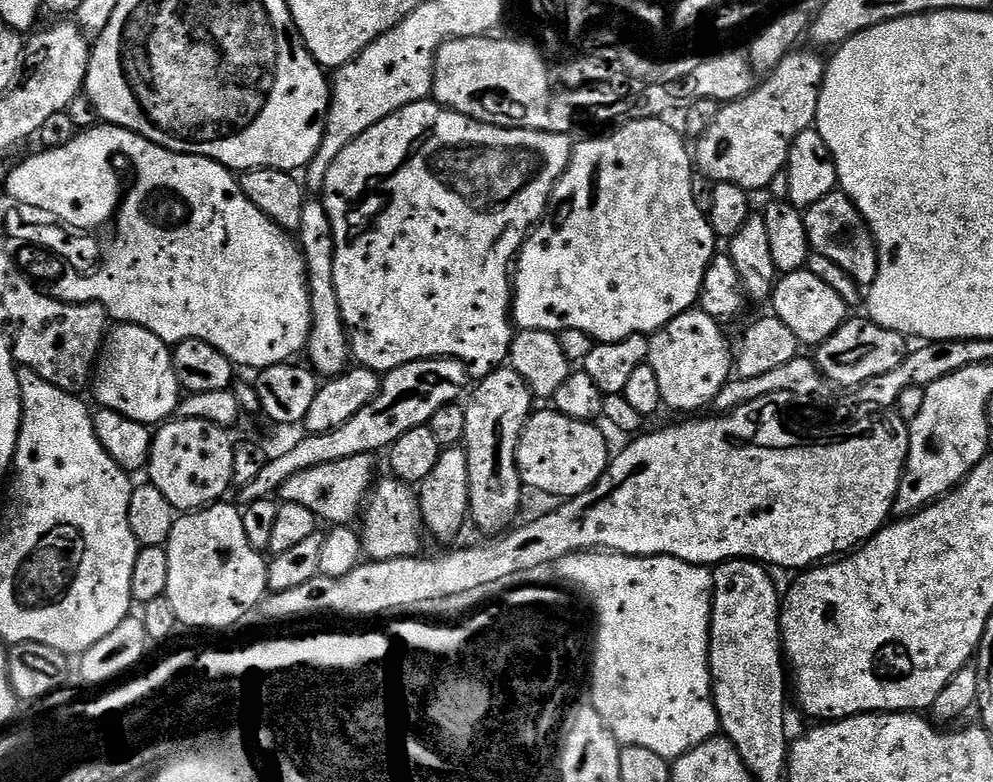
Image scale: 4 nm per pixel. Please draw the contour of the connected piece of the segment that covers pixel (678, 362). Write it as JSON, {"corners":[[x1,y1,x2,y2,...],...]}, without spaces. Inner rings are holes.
{"corners":[[689,310,678,314,664,328,651,333,648,341,648,364,658,378,658,387,662,389,663,407,677,408,684,414,696,414,699,408,704,408,715,401,716,396,723,390,734,372,734,352,728,349,728,340,724,337,721,321,710,318,710,314,699,310]]}

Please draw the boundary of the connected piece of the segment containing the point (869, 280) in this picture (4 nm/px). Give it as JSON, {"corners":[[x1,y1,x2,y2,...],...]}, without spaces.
{"corners":[[837,190,814,202,814,206,804,212,804,221,813,252,822,254,822,258,830,258,830,262,842,266,842,270,846,270,846,274,850,274,850,278,854,278,857,284,872,285,878,274,880,252,876,249,876,239,872,237,870,226,845,192]]}

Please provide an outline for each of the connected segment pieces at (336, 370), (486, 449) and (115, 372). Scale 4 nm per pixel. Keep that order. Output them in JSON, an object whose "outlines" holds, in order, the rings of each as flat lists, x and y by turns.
{"outlines":[[[305,199,302,206,302,222,298,233,298,243,304,254,304,265,308,270,308,293,312,307,312,329,308,335,306,349,307,363,321,377,331,378,340,375,350,364,348,329,344,326,342,310,338,306,338,290,334,286,334,226,330,214,326,214,323,199]],[[511,366,495,368,475,387,464,404,466,434,462,441,470,462,470,520,482,531,492,532,488,534,500,534,513,523,511,520,520,508,522,485,516,451,522,430,534,411,534,395,522,375]],[[117,323,105,335,94,369,94,388,95,384,97,405,100,408,118,410,118,414,126,414,126,418,134,418,134,422,149,426,160,426,171,421,177,415,182,399,182,389,174,374,172,348,164,344,158,334,150,334,150,330,133,324]]]}

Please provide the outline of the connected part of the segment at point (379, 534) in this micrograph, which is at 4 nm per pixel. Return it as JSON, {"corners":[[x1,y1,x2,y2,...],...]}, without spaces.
{"corners":[[381,479,373,487,362,509,362,552,365,557,373,560,393,560,417,555,421,551,420,539,426,536,417,493,402,480,387,479]]}

